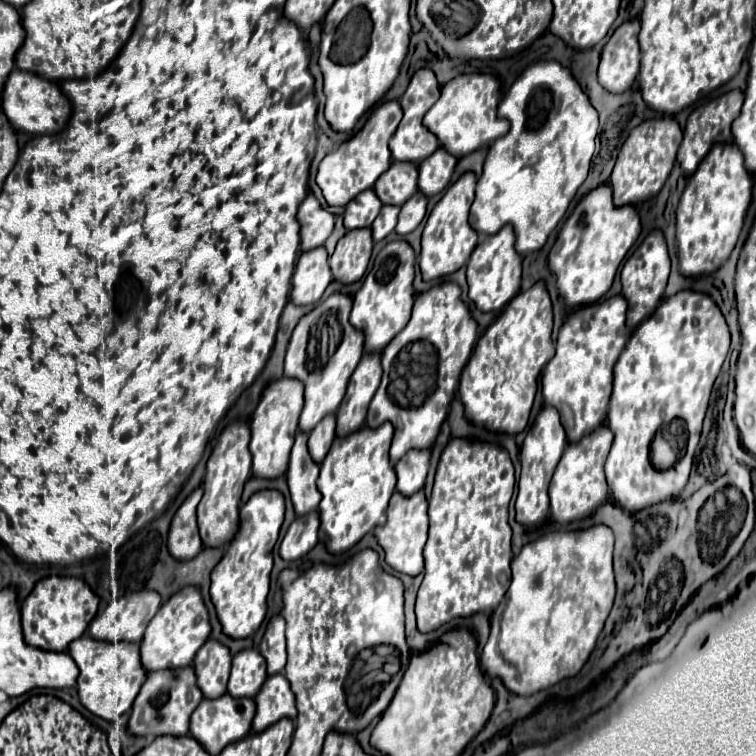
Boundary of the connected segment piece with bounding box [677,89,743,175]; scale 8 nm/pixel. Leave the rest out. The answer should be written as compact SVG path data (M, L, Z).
M733 89L733 91L713 99L711 103L703 105L703 107L697 107L689 115L687 127L685 127L685 135L683 135L679 153L677 153L677 161L681 163L681 169L683 169L685 175L691 175L697 169L699 161L707 155L711 145L715 145L715 143L731 143L733 141L733 137L731 137L731 123L739 115L741 105L743 105L743 91L741 89Z

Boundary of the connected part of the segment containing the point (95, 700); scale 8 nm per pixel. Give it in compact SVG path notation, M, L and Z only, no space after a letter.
M83 635L75 639L69 645L69 655L79 667L79 699L81 703L97 717L105 721L117 721L123 713L127 713L147 677L141 659L139 659L139 645L129 641L109 643L109 641L97 641L89 635Z

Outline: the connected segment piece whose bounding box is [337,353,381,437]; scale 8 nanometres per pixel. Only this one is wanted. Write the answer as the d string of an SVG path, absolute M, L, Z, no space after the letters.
M365 353L349 379L347 393L337 411L337 435L345 437L365 425L369 401L381 381L381 355Z

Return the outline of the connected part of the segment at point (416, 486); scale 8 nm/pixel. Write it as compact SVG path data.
M423 449L423 451L407 451L407 455L399 459L399 463L395 465L399 493L413 495L415 491L423 489L425 477L429 471L429 457L431 457L431 451Z

